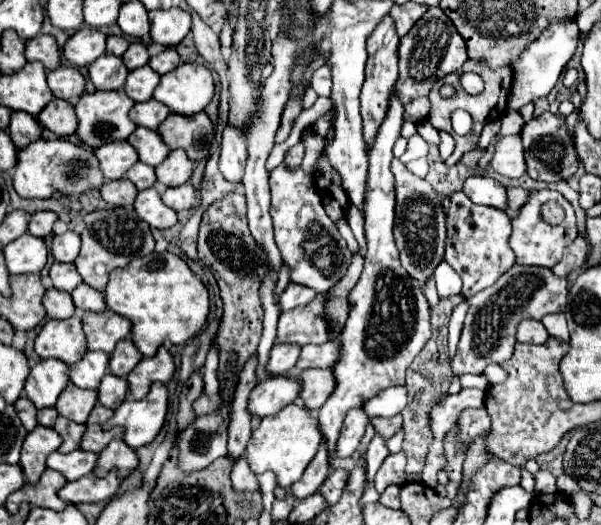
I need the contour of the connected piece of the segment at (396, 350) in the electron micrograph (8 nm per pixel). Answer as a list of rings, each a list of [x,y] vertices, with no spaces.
[[[392,96],[388,114],[368,154],[368,180],[364,192],[364,230],[368,250],[364,254],[362,276],[348,296],[350,316],[344,332],[340,334],[340,358],[332,366],[336,386],[318,412],[320,426],[332,452],[348,410],[360,408],[366,400],[390,386],[404,384],[406,368],[412,364],[414,356],[424,348],[432,334],[430,308],[424,298],[422,286],[420,282],[414,282],[410,276],[406,276],[406,270],[400,266],[398,250],[392,236],[396,194],[390,164],[393,160],[393,145],[401,135],[404,121],[400,100]]]

